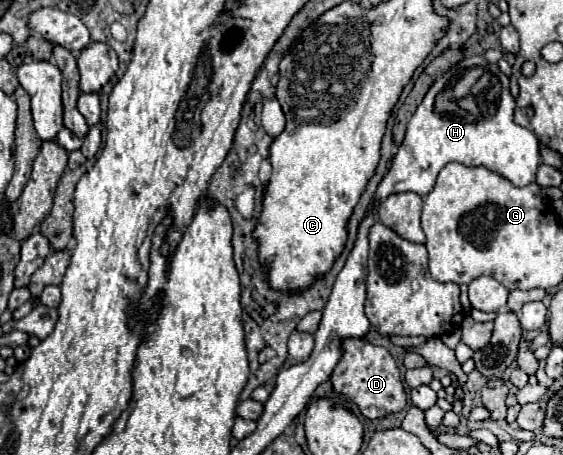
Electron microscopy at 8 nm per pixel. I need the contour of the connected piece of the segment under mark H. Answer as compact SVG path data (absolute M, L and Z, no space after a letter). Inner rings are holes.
M472 55L468 59L474 59L474 67L452 67L428 89L424 101L408 121L406 137L392 159L392 169L376 191L374 205L392 193L430 193L438 171L452 161L466 167L488 167L488 171L504 175L514 187L526 187L536 179L536 169L540 165L538 139L532 131L514 123L516 103L508 89L508 77L482 55ZM480 95L484 95L484 109L478 103Z

